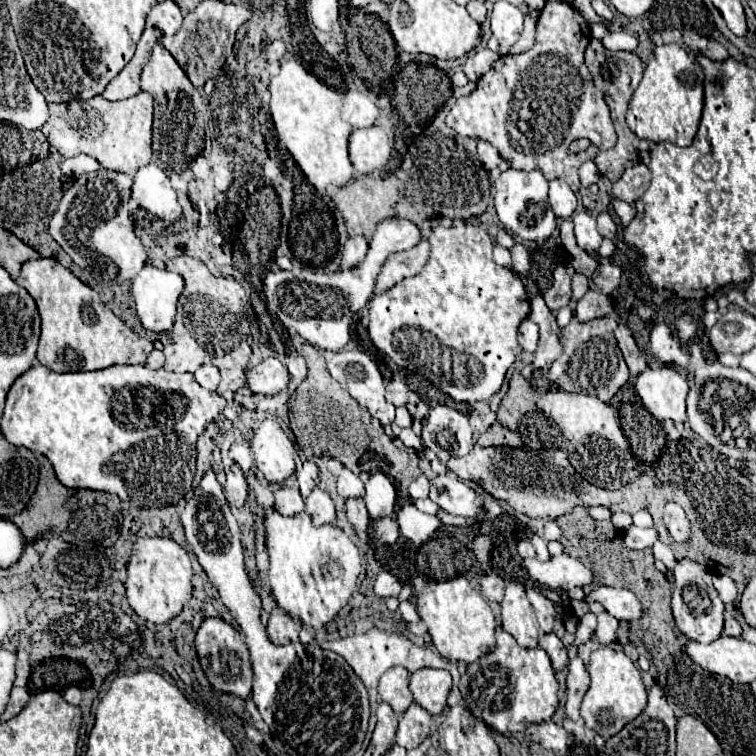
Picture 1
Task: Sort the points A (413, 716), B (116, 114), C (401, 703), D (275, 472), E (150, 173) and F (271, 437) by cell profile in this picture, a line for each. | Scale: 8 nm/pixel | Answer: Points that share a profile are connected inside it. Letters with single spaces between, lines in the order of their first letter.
A
B
C
D F
E

